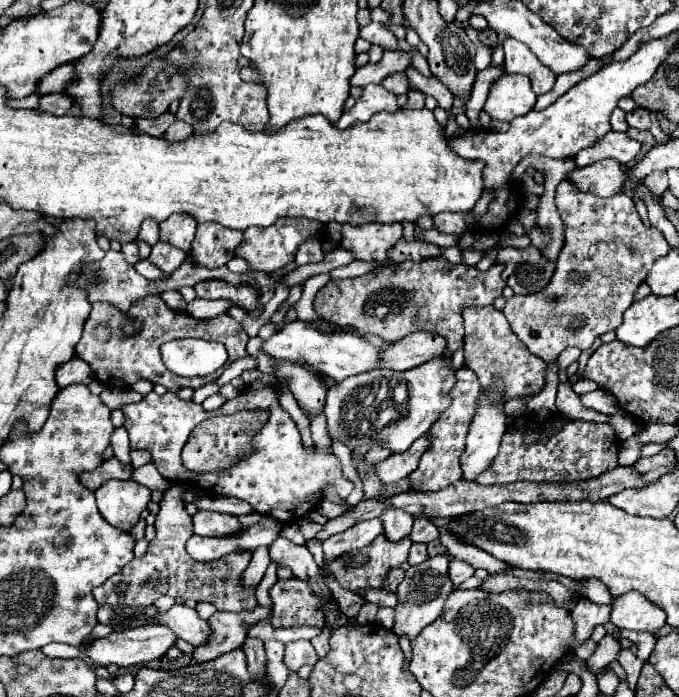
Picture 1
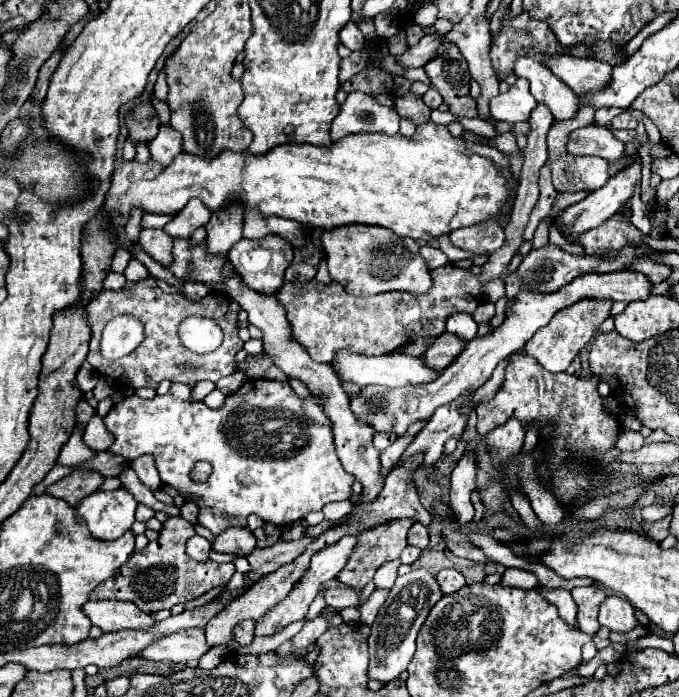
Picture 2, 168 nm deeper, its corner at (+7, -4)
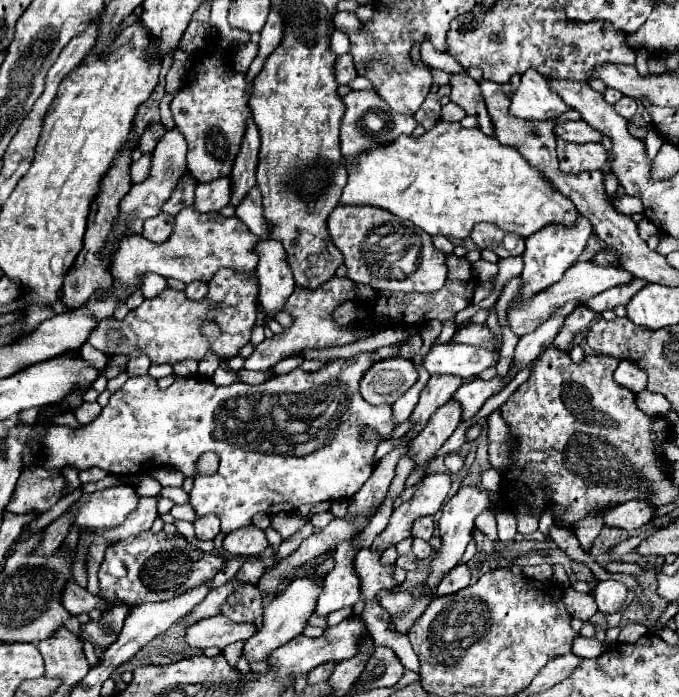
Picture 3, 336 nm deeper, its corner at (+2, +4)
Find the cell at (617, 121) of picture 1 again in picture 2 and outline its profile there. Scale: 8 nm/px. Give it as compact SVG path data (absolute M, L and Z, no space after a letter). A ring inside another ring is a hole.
M599 108L599 110L595 112L595 122L601 124L601 126L609 126L611 120L613 120L617 114L621 114L621 112L623 112L623 110L619 110L619 108Z

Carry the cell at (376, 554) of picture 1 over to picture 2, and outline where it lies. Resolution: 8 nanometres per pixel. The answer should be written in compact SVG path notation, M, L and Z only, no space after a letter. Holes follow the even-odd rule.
M393 520L363 532L363 540L357 542L347 566L339 572L337 580L353 588L363 588L373 580L375 570L389 562L397 560L401 550L407 546L407 530L413 520Z

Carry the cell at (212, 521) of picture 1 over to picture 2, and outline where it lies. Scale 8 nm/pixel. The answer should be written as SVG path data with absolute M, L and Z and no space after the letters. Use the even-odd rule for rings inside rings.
M237 526L223 530L213 540L213 550L225 552L225 554L233 552L233 554L239 554L239 556L247 556L255 546L257 546L257 540L251 534L251 530L237 528Z

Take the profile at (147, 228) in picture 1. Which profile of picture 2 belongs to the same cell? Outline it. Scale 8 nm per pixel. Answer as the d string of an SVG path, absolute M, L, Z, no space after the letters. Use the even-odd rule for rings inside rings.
M143 214L141 228L163 228L165 222L169 222L171 216L153 216L153 214Z

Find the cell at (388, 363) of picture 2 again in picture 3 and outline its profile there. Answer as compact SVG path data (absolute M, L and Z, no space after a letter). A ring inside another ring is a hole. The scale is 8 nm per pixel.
M440 344L430 348L424 366L430 374L458 374L462 378L478 376L482 370L496 366L500 354L470 344Z

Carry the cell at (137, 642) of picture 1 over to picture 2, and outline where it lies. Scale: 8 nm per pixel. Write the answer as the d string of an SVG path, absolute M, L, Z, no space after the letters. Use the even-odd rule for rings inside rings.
M187 628L181 632L173 632L153 640L147 648L143 648L137 656L155 662L189 662L197 660L207 652L205 632L203 628Z

